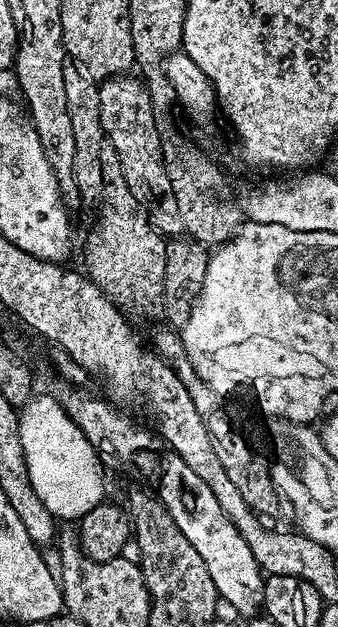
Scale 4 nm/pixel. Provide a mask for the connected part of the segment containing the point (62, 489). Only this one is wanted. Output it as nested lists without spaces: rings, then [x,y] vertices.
[[[37,395],[25,404],[20,417],[20,441],[26,458],[26,466],[30,482],[34,486],[34,494],[42,500],[42,506],[50,510],[50,514],[64,522],[76,522],[85,516],[94,506],[98,506],[104,499],[104,468],[102,457],[97,445],[91,444],[82,434],[82,430],[68,417],[63,403],[52,396]]]

